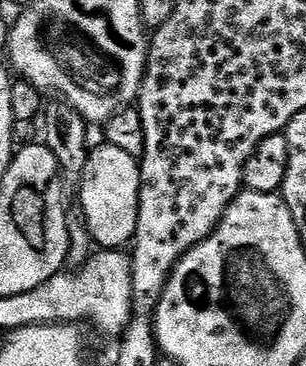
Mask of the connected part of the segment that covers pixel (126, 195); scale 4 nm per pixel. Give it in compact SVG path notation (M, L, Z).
M102 143L100 147L90 151L89 161L81 175L81 209L92 243L101 250L121 250L132 241L139 218L141 165L138 157L115 146Z

